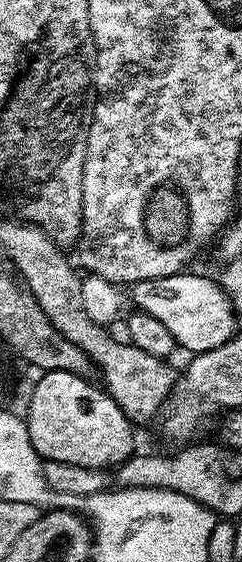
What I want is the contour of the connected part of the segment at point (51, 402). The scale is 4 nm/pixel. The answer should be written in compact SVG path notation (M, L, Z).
M48 371L41 378L30 395L30 412L24 420L31 443L43 460L114 469L135 454L135 428L101 386L93 387L90 379L63 371Z

